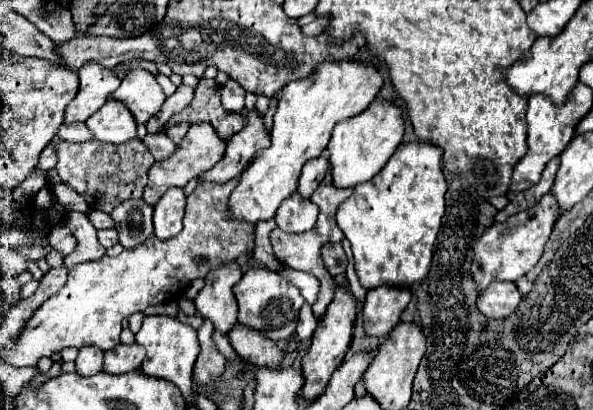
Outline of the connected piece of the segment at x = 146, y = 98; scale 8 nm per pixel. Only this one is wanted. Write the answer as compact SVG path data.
M129 70L121 80L121 86L111 94L113 100L125 104L137 124L147 122L153 114L161 110L165 94L157 84L155 76L147 70Z

